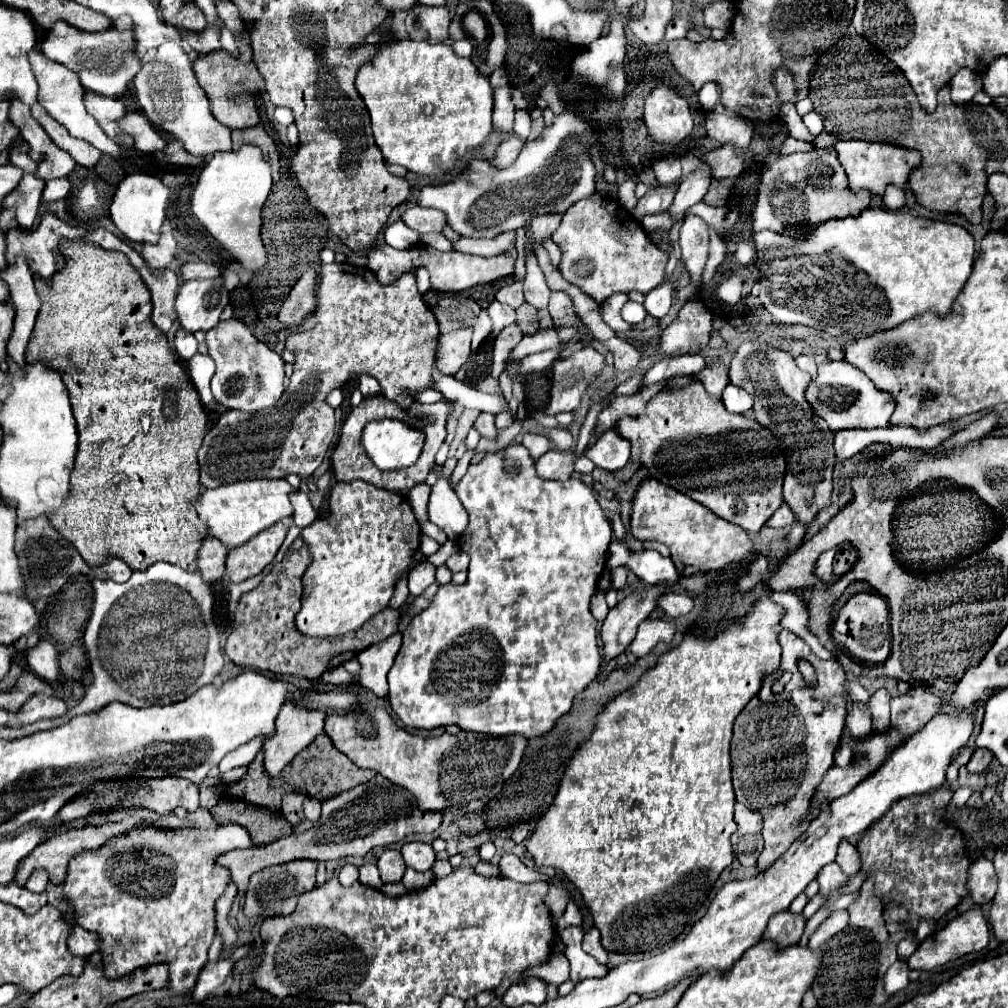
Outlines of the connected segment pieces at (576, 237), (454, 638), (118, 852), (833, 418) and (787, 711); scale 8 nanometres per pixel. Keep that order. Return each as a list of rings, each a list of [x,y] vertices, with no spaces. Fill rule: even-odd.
[[[595,194],[591,200],[579,200],[575,208],[569,208],[561,226],[553,232],[553,242],[563,252],[563,278],[579,286],[597,304],[603,304],[617,292],[637,290],[647,294],[665,280],[667,254],[645,236],[643,226],[621,204],[601,194]]]
[[[513,444],[497,452],[485,454],[485,458],[479,464],[471,464],[467,474],[453,484],[451,478],[447,478],[449,486],[455,490],[459,500],[469,512],[469,526],[459,536],[457,544],[463,552],[469,554],[469,578],[465,584],[447,584],[441,586],[437,596],[433,598],[431,606],[409,622],[403,634],[401,650],[395,658],[395,664],[389,672],[389,704],[391,710],[397,714],[397,718],[409,726],[409,728],[421,728],[431,730],[439,726],[457,724],[463,730],[471,730],[477,734],[489,734],[489,736],[503,736],[503,734],[519,734],[525,738],[541,736],[551,730],[553,722],[569,712],[571,702],[575,694],[579,694],[587,684],[591,684],[597,678],[599,666],[601,666],[601,648],[597,640],[597,620],[589,612],[589,600],[597,592],[597,580],[605,572],[605,560],[607,560],[607,548],[611,544],[611,526],[609,520],[603,516],[603,510],[599,502],[593,496],[593,490],[583,484],[577,478],[569,478],[565,482],[553,482],[553,480],[541,480],[535,474],[535,464],[529,454],[529,450],[523,444]]]
[[[227,824],[227,826],[217,826],[217,828],[155,828],[155,826],[147,826],[147,828],[131,828],[119,836],[113,836],[111,840],[107,840],[101,848],[91,850],[91,852],[81,852],[77,854],[71,862],[69,862],[69,870],[67,876],[63,880],[63,894],[69,902],[69,906],[73,906],[73,922],[89,932],[97,934],[97,952],[101,952],[103,956],[103,970],[105,976],[109,978],[121,978],[125,974],[135,972],[137,968],[145,968],[145,966],[153,966],[153,964],[165,964],[169,970],[169,982],[167,982],[167,992],[177,994],[177,996],[185,996],[197,982],[199,972],[203,970],[205,962],[207,962],[207,952],[209,946],[213,944],[215,938],[215,900],[225,892],[225,888],[231,882],[231,874],[227,872],[225,866],[217,864],[217,858],[229,850],[237,850],[237,848],[251,848],[253,842],[249,838],[249,832],[237,824]],[[83,898],[95,898],[95,902],[83,902]]]
[[[823,362],[819,364],[817,378],[811,380],[807,386],[807,402],[813,406],[813,410],[829,424],[833,432],[843,428],[891,428],[891,414],[897,406],[893,396],[885,390],[879,390],[867,374],[863,374],[859,368],[851,366],[849,362]]]
[[[787,630],[779,632],[779,642],[783,648],[781,672],[791,672],[793,678],[781,694],[767,690],[771,680],[765,680],[763,690],[735,720],[731,742],[735,798],[763,816],[765,848],[757,858],[757,872],[769,870],[775,860],[787,852],[789,844],[807,832],[809,824],[819,816],[819,808],[813,808],[815,790],[825,772],[833,766],[833,754],[845,724],[845,690],[841,684],[847,676],[841,666],[835,660],[821,660],[811,652],[805,640]],[[799,658],[813,664],[817,676],[815,684],[809,686],[797,670]]]

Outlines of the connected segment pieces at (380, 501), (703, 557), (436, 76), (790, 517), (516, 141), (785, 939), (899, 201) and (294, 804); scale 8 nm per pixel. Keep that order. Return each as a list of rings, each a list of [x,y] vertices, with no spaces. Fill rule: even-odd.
[[[351,480],[337,482],[331,488],[329,512],[317,518],[309,528],[303,528],[301,538],[305,544],[309,544],[311,564],[303,574],[303,598],[295,624],[305,636],[333,638],[359,630],[367,620],[387,608],[399,578],[415,564],[413,556],[419,550],[421,526],[415,520],[413,508],[405,496],[377,488],[363,480]]]
[[[645,478],[631,502],[631,536],[637,540],[663,542],[671,550],[671,560],[679,576],[691,576],[695,572],[721,570],[727,564],[747,562],[753,556],[753,544],[747,532],[681,494],[679,490],[661,484],[655,478]]]
[[[401,40],[397,46],[381,48],[381,52],[359,68],[355,82],[363,102],[367,104],[373,136],[387,164],[403,166],[415,174],[427,178],[441,178],[457,166],[455,158],[463,158],[467,152],[481,148],[491,136],[493,114],[493,86],[469,58],[455,56],[447,44],[429,44],[415,40]]]
[[[783,504],[767,522],[767,526],[775,526],[775,528],[781,528],[781,526],[789,526],[795,522],[795,514]]]
[[[511,136],[509,140],[505,140],[505,142],[497,148],[497,152],[495,152],[495,156],[489,160],[489,164],[491,164],[493,168],[497,168],[497,170],[511,166],[511,164],[515,162],[515,158],[519,156],[521,146],[523,146],[523,140],[521,140],[519,136]]]
[[[785,910],[785,912],[775,914],[769,920],[769,926],[763,932],[761,940],[775,942],[783,950],[783,946],[793,946],[793,944],[799,942],[801,934],[803,934],[803,928],[805,928],[805,918],[801,914],[799,916],[789,916],[789,912]]]
[[[887,186],[885,188],[885,194],[883,194],[883,204],[889,208],[889,210],[897,210],[905,204],[905,192],[897,186]]]
[[[291,792],[291,794],[285,794],[283,800],[281,800],[281,814],[283,814],[293,826],[297,826],[297,824],[303,820],[303,808],[301,808],[303,798],[305,798],[305,794],[301,794],[301,792]]]

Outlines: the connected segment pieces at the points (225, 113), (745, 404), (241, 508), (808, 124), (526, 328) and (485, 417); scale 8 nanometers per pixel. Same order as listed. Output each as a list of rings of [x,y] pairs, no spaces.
[[[245,26],[245,32],[235,38],[239,46],[239,56],[231,56],[227,50],[215,50],[209,54],[201,54],[195,64],[195,76],[205,90],[213,116],[227,128],[251,128],[259,124],[259,112],[257,112],[257,96],[265,92],[265,80],[259,76],[255,64],[253,64],[253,52],[251,52],[251,26]]]
[[[729,384],[725,390],[723,390],[723,404],[729,412],[747,412],[751,406],[753,406],[753,398],[751,394],[747,394],[743,388],[739,386],[733,386]]]
[[[245,480],[227,486],[219,486],[213,490],[203,490],[195,500],[195,508],[199,518],[207,524],[209,536],[223,542],[223,546],[237,548],[269,526],[289,518],[293,508],[289,504],[289,492],[293,492],[291,484],[283,480]]]
[[[817,112],[805,114],[805,116],[803,116],[803,124],[805,124],[805,128],[809,130],[809,134],[813,134],[813,136],[817,136],[817,134],[823,132],[823,122],[821,122],[821,116],[819,116]]]
[[[521,304],[517,308],[517,326],[521,328],[521,332],[525,336],[531,336],[539,330],[539,322],[537,322],[537,308],[533,308],[531,304]]]
[[[479,414],[479,418],[475,420],[475,428],[479,430],[481,436],[487,436],[487,438],[495,438],[495,424],[493,424],[493,414]]]

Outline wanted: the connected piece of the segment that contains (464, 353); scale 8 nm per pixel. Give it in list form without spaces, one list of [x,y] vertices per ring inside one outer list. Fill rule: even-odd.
[[[461,328],[461,330],[439,336],[437,368],[443,374],[453,376],[467,362],[469,346],[471,346],[471,334],[473,334],[471,328]]]

